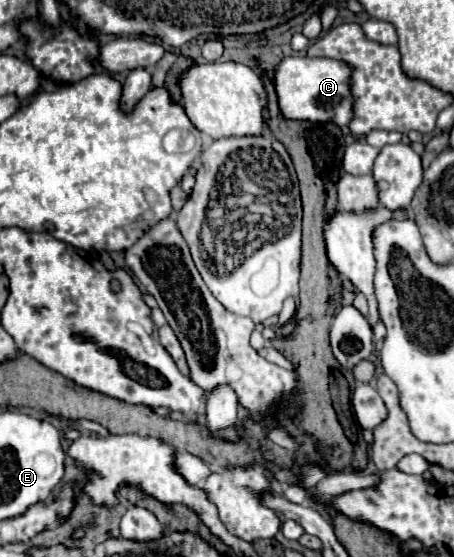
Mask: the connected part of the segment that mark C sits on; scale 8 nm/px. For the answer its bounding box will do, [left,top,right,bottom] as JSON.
[276,57,354,127]

